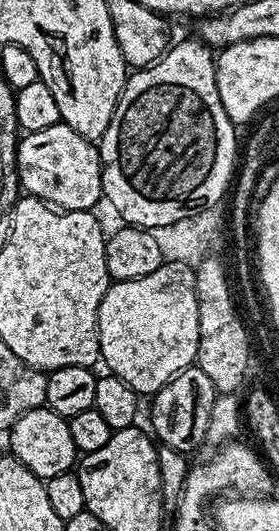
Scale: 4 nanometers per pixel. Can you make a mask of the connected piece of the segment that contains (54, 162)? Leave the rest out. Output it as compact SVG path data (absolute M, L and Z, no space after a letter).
M63 121L50 129L27 132L16 148L16 175L27 194L61 211L92 211L104 194L100 149Z

